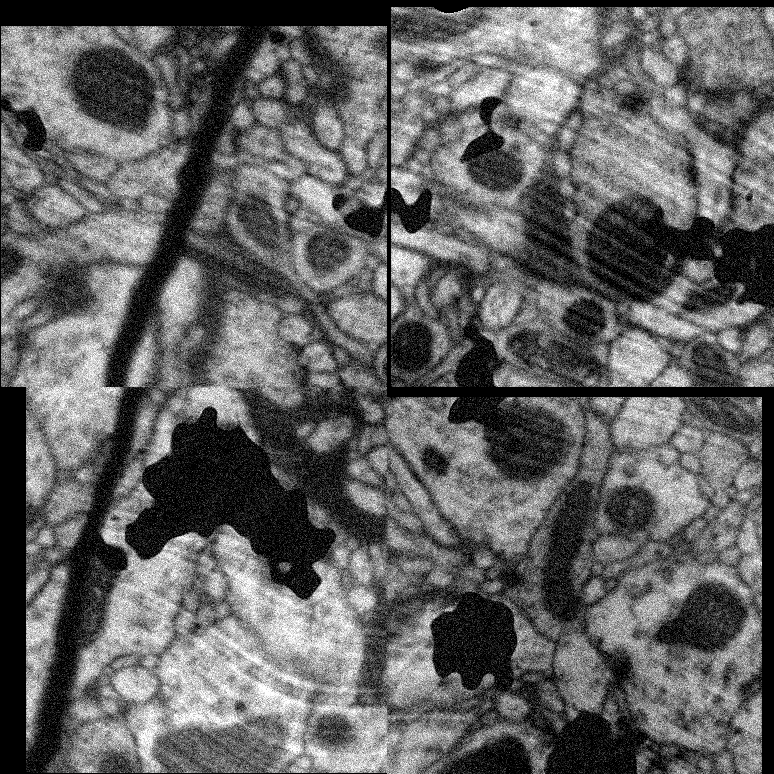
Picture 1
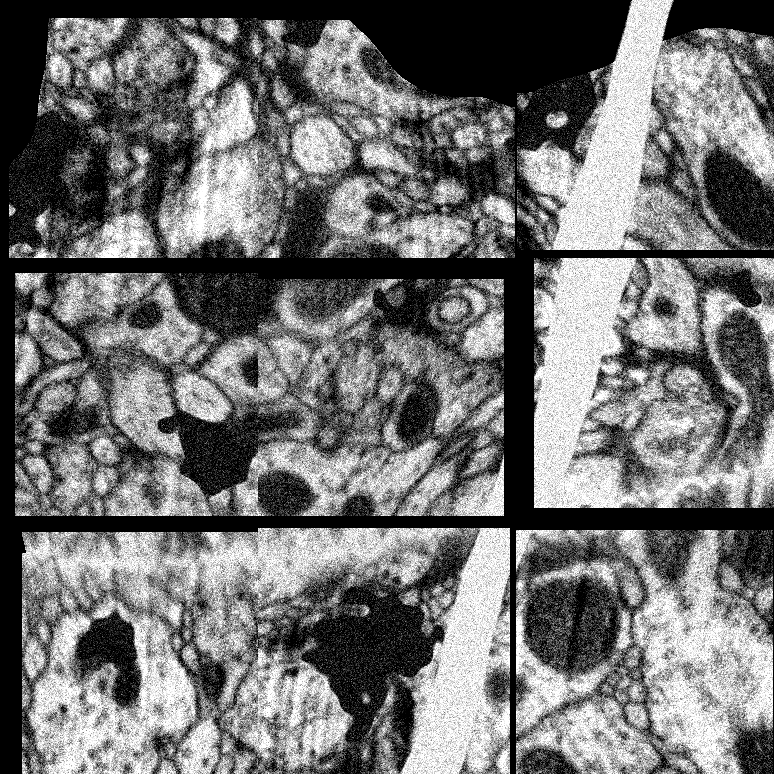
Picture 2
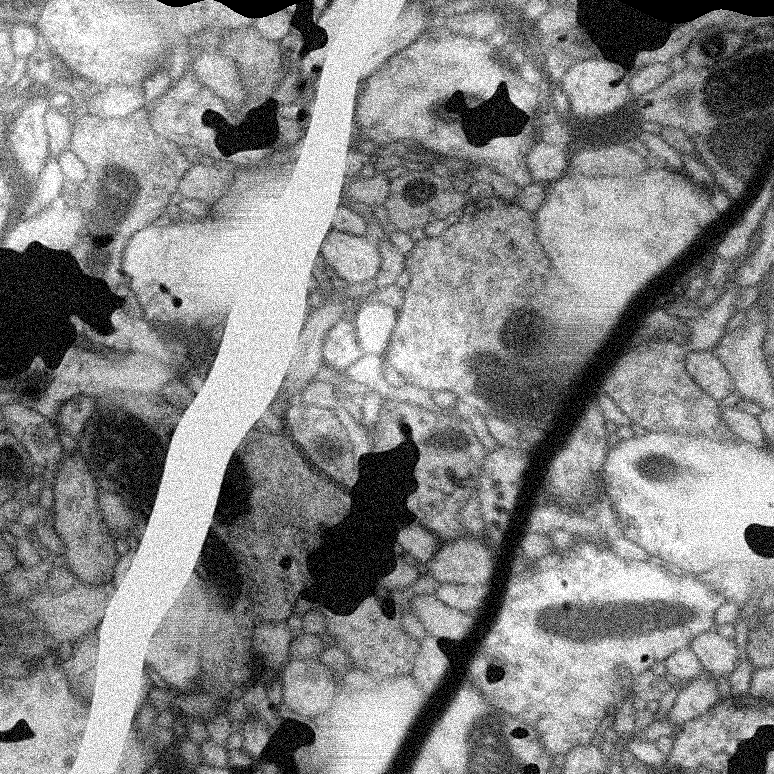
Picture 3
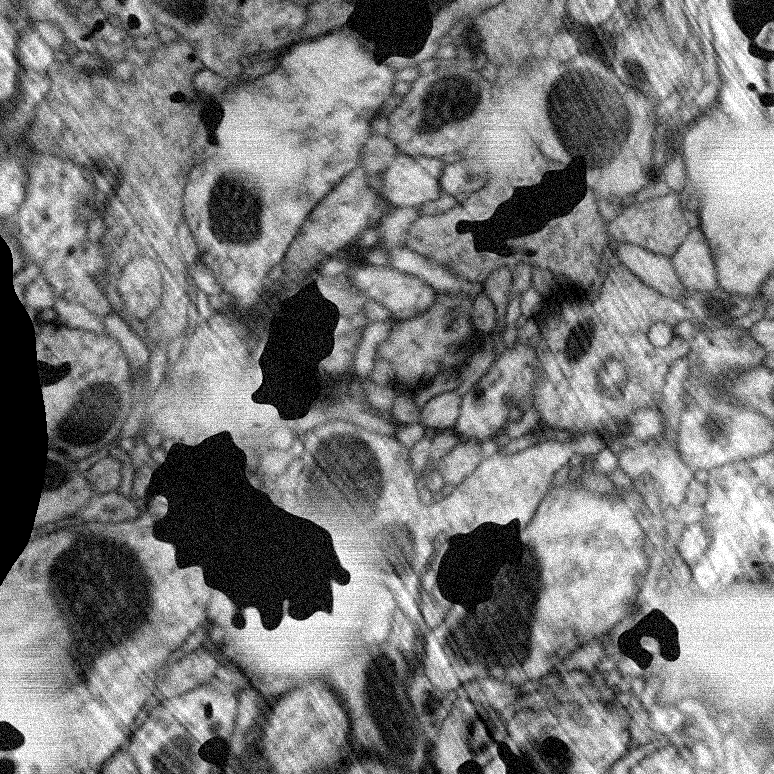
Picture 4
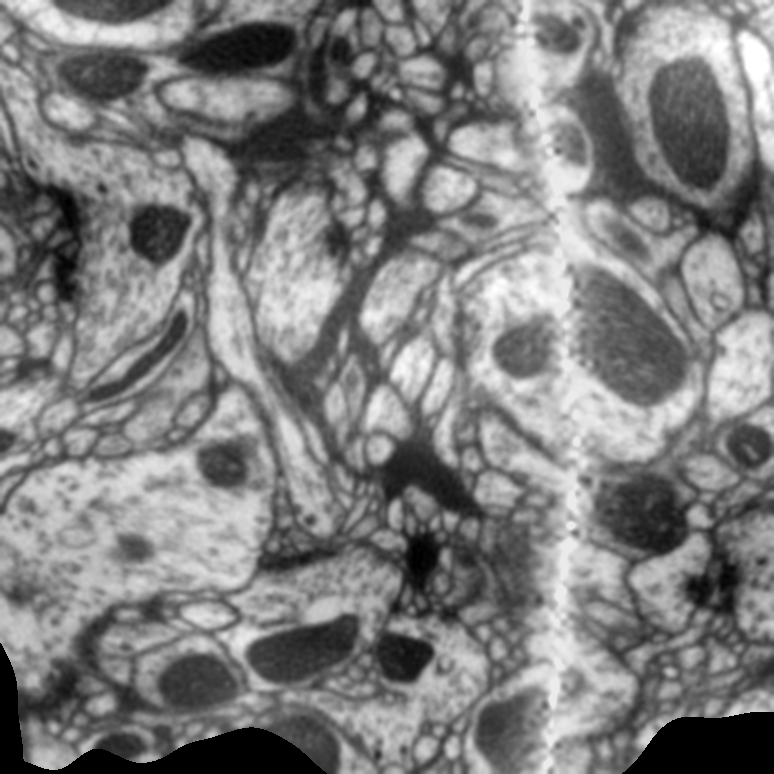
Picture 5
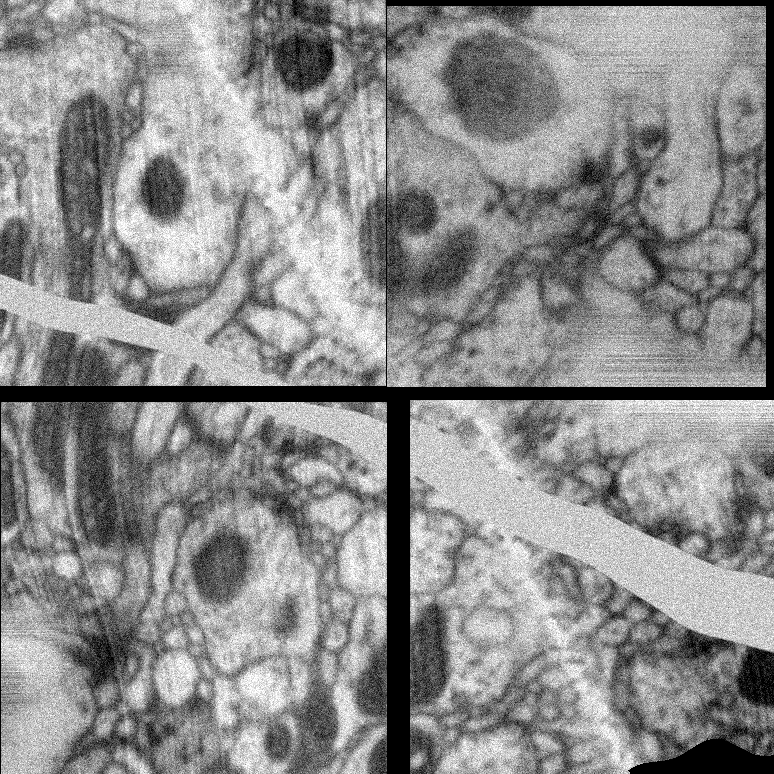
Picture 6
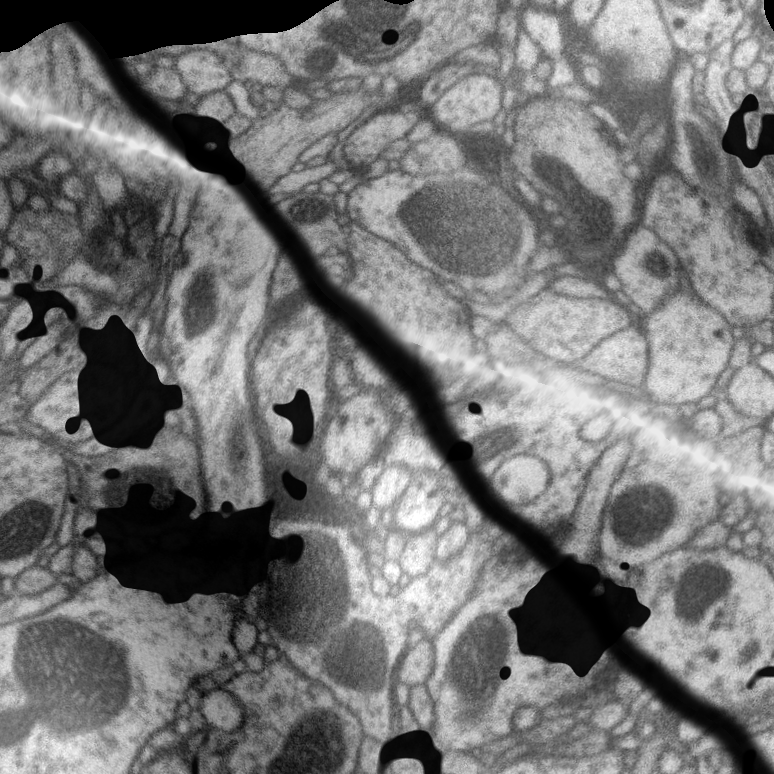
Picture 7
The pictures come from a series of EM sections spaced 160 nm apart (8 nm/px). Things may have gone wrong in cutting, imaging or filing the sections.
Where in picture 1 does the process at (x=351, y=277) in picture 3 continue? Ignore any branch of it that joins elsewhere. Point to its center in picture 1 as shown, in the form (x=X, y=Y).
(x=362, y=317)

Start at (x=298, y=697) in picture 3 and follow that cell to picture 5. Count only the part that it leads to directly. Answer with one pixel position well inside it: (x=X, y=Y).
(x=210, y=614)

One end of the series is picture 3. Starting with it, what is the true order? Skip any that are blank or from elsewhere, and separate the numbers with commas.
3, 6, 4, 7, 2, 1, 5

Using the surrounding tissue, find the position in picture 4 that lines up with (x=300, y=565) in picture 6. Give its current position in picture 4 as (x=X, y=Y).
(x=412, y=511)

